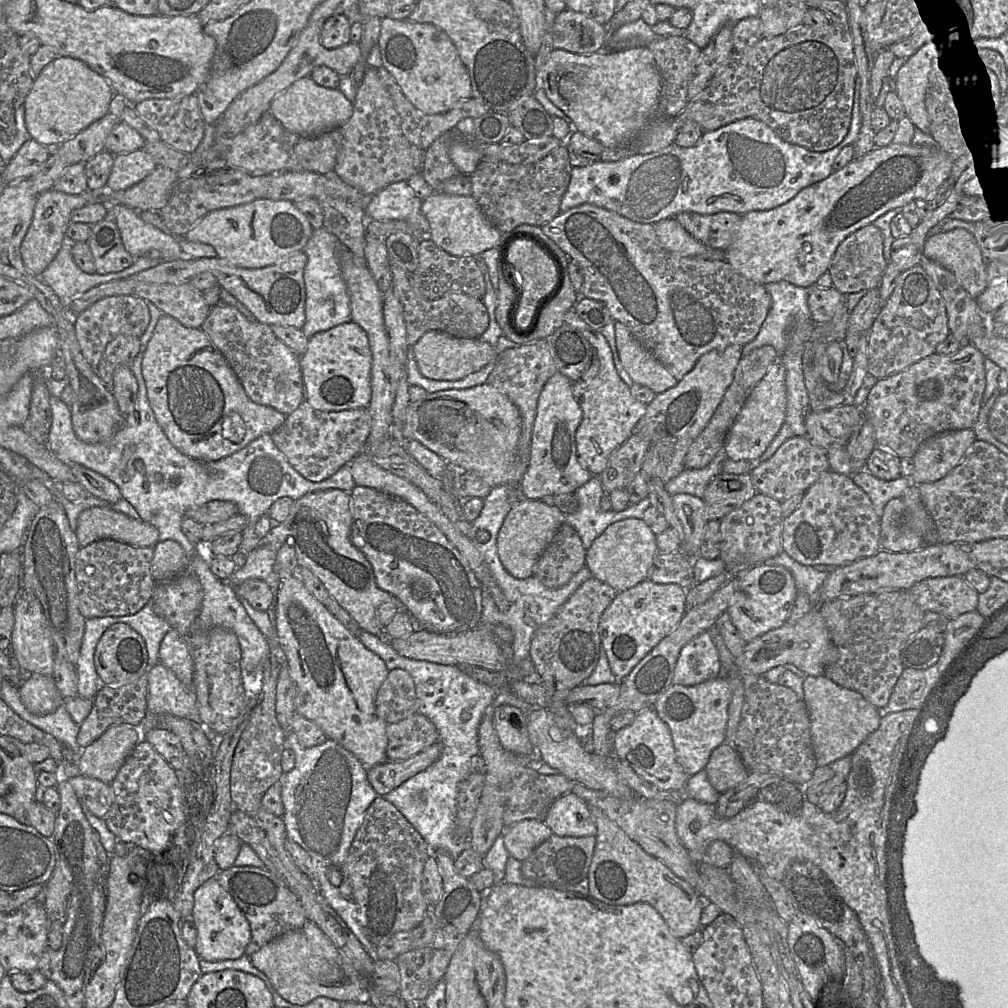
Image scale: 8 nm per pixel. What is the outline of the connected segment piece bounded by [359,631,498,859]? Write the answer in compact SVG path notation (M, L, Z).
M366 631L360 633L359 639L385 662L389 671L403 669L411 675L416 687L417 713L433 722L438 731L438 743L441 744L441 754L432 765L381 797L392 803L410 822L432 853L444 850L456 859L470 847L469 839L459 839L456 835L458 786L472 773L471 758L479 754L479 724L486 710L493 705L498 690L492 685L475 680L462 666L441 665L404 657L390 643Z

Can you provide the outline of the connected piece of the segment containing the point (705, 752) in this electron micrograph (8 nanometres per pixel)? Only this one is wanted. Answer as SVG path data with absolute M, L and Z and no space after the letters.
M721 666L721 673L718 677L714 679L707 680L705 682L702 682L697 685L692 686L685 686L685 685L679 685L679 684L672 684L654 703L653 708L658 714L658 716L663 720L669 727L672 740L675 748L675 757L677 762L682 766L684 772L690 776L693 776L695 773L705 769L712 751L718 747L720 744L722 744L725 741L725 735L726 735L726 725L728 720L728 706L731 700L731 687L729 684L729 681L724 675L722 675L722 666Z

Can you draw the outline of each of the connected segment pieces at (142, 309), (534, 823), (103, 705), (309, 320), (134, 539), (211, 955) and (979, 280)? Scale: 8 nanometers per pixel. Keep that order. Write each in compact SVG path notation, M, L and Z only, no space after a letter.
M113 295L102 298L75 315L76 337L81 352L92 368L99 365L106 345L118 335L139 337L150 322L147 301L132 295Z
M525 819L505 828L504 845L510 856L522 862L552 834L544 821Z
M143 674L135 681L121 686L105 685L98 691L88 717L80 725L77 736L79 745L81 747L87 747L98 739L111 725L126 723L138 726L147 713L147 694L147 674Z
M322 227L313 230L303 248L303 252L307 256L307 264L303 274L306 300L305 323L302 331L308 339L318 332L352 321L350 298L338 260L340 246L343 245L339 239Z
M104 507L82 511L75 533L80 547L104 539L135 547L154 547L159 542L159 531L152 524Z
M216 876L203 883L194 894L191 920L196 926L195 952L205 961L235 960L244 955L251 939L250 925L232 896L220 885Z
M962 229L928 237L924 257L950 270L956 281L976 299L988 286L986 266L974 237Z

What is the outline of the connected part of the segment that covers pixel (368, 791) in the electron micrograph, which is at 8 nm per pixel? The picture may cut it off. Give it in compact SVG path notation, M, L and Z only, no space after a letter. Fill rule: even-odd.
M290 730L286 734L286 747L295 752L295 766L284 775L282 773L282 777L279 780L282 786L281 798L284 806L282 819L285 823L287 838L299 844L309 853L313 864L312 882L327 903L346 923L365 950L373 959L376 959L374 955L376 946L368 940L357 920L357 906L352 897L351 885L347 879L343 878L339 886L334 886L327 878L329 866L334 865L340 868L344 864L356 832L363 822L366 810L379 796L367 779L368 769L354 754L331 739L327 739L320 745L306 748L301 745L297 735Z

